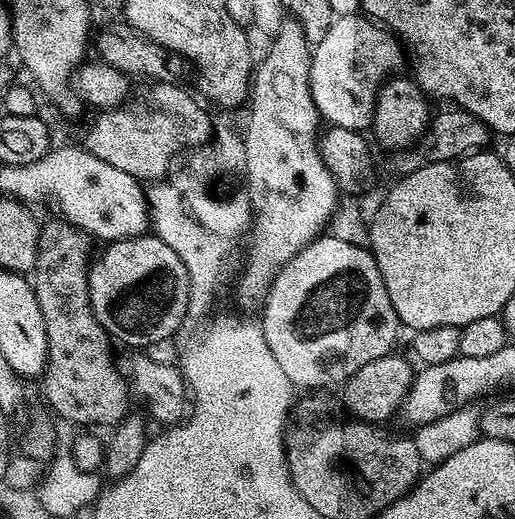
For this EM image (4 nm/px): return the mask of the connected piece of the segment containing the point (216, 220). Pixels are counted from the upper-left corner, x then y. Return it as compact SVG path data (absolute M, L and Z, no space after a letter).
M217 127L211 148L212 152L205 156L203 151L193 151L184 168L177 167L167 178L155 181L146 192L151 231L159 240L166 242L166 246L170 246L178 258L182 258L182 266L186 266L188 271L192 283L188 299L189 321L207 318L212 308L212 295L224 272L224 263L249 235L252 226L252 203L247 195L215 196L208 189L208 180L223 172L232 172L235 168L237 171L243 165L244 141L241 133Z

